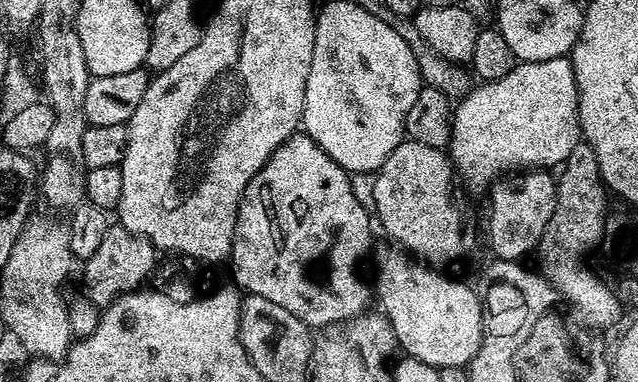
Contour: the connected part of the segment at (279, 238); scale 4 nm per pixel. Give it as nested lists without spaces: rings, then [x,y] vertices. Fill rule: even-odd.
[[[296,132],[291,135],[289,140],[285,140],[279,145],[273,152],[273,156],[269,156],[267,163],[259,169],[257,176],[253,176],[253,180],[249,180],[243,193],[243,199],[239,201],[239,210],[235,214],[234,241],[231,244],[229,257],[229,265],[231,264],[231,268],[235,272],[236,283],[234,282],[234,285],[247,294],[265,296],[265,300],[273,300],[273,304],[278,304],[281,308],[293,312],[293,316],[297,316],[297,320],[301,320],[306,326],[312,328],[332,326],[334,322],[344,322],[347,318],[356,318],[358,314],[364,313],[370,307],[367,306],[370,302],[371,305],[373,302],[372,287],[368,283],[366,286],[362,276],[359,275],[359,265],[362,264],[367,249],[369,249],[368,254],[372,249],[371,222],[373,226],[373,218],[368,207],[359,203],[357,196],[353,196],[351,174],[341,169],[308,134]]]

